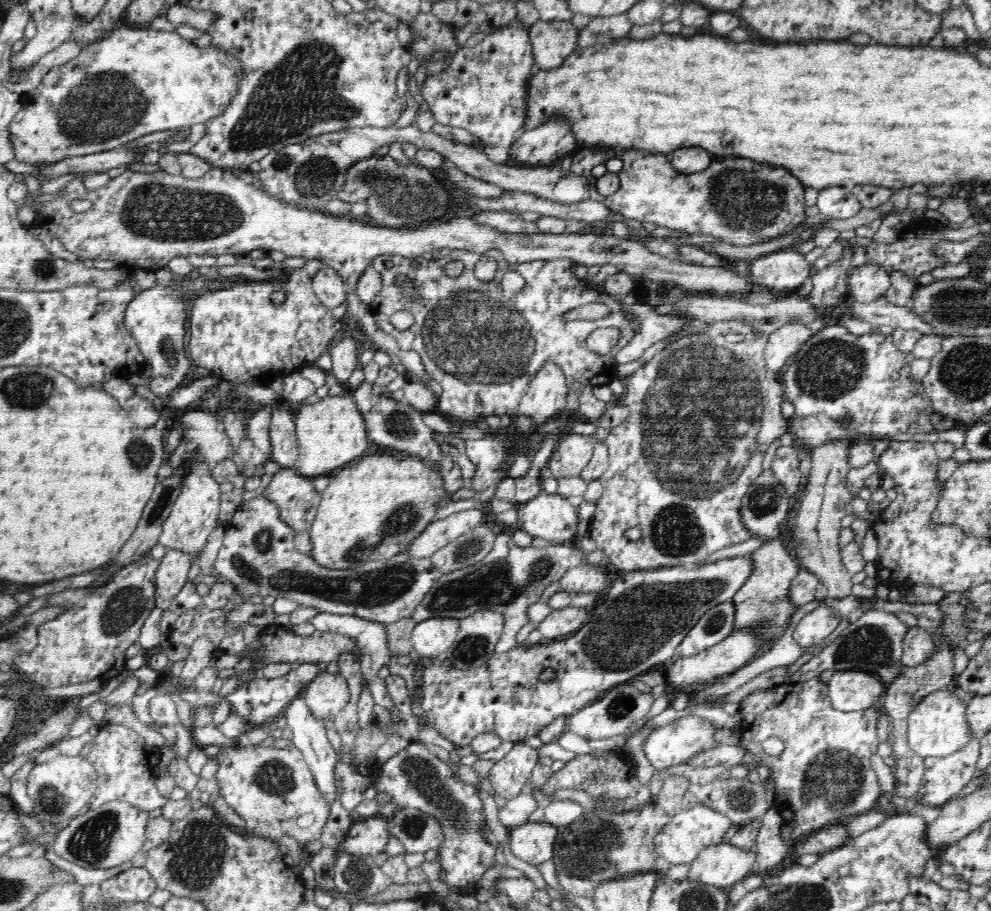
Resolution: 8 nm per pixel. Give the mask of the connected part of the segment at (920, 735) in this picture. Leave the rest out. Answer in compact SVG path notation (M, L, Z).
M940 689L920 700L916 708L908 714L907 741L909 747L920 758L942 757L964 748L973 739L966 718L967 705L948 689Z

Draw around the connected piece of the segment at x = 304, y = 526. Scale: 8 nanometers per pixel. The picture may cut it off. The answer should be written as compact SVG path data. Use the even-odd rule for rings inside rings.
M281 468L270 484L259 493L280 509L280 519L295 532L309 532L323 494L316 492L312 480Z

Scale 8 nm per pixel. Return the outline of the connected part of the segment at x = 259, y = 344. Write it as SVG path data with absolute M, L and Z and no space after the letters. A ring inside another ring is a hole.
M307 259L303 267L290 272L286 282L280 285L269 281L251 281L239 283L230 290L214 290L192 302L190 308L190 340L188 350L193 364L207 368L211 375L234 384L252 382L268 386L276 378L284 378L300 372L306 366L313 366L322 352L328 350L340 338L341 319L332 316L313 290L313 276L323 266L318 259ZM278 290L286 293L286 300L280 305L274 304L269 297Z

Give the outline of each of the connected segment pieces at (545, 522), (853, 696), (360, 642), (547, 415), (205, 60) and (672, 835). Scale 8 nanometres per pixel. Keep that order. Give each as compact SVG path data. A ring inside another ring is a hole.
M542 492L517 511L518 527L534 539L563 543L577 536L579 512L566 497Z
M853 670L835 671L828 685L831 705L847 713L872 707L885 692L880 679Z
M318 613L312 617L312 620L308 620L308 623L312 624L316 631L324 633L335 633L338 635L348 636L350 640L355 642L358 647L358 656L361 663L361 672L363 673L363 680L365 685L373 696L375 704L378 706L385 706L392 712L392 725L394 726L399 719L398 709L394 706L394 702L387 693L385 685L385 679L378 677L377 672L386 665L390 660L391 654L388 650L388 637L386 637L386 626L378 623L366 620L366 618L358 618L358 616L342 616L341 614L328 614Z
M544 363L531 378L517 408L517 416L529 416L535 425L550 422L556 414L564 416L567 412L567 393L562 369L554 363Z
M120 24L108 37L92 44L84 45L78 57L72 58L66 64L52 68L44 76L42 83L36 90L20 96L22 106L9 124L9 136L11 137L12 147L15 151L15 159L24 164L54 164L74 156L87 156L88 154L97 154L98 152L120 148L120 146L125 146L128 142L132 143L138 140L138 138L155 132L167 130L180 131L186 126L191 127L193 124L204 124L210 118L220 116L228 108L228 104L232 102L232 98L238 94L240 82L243 78L243 74L241 74L242 70L243 67L234 54L219 50L212 45L208 46L208 48L198 48L194 42L184 40L176 31L138 30L131 27L131 25Z
M698 803L689 810L681 809L670 815L668 824L655 836L655 849L672 865L689 864L704 848L722 844L724 834L732 825L725 814Z

